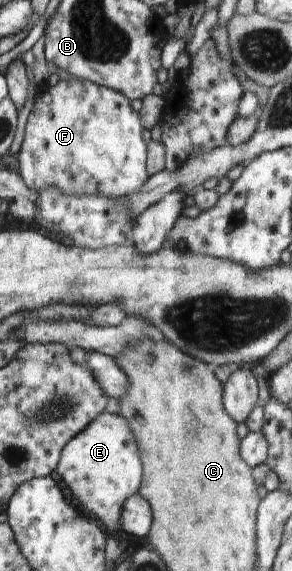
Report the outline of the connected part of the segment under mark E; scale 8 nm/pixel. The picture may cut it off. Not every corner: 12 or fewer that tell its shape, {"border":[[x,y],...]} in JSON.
{"border":[[104,411],[56,470],[107,534],[141,487],[126,419]]}

